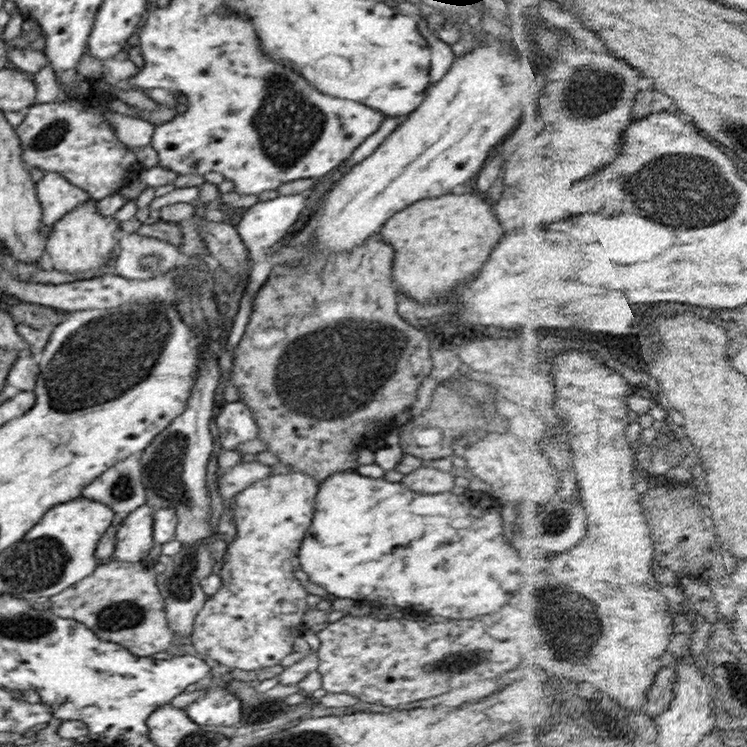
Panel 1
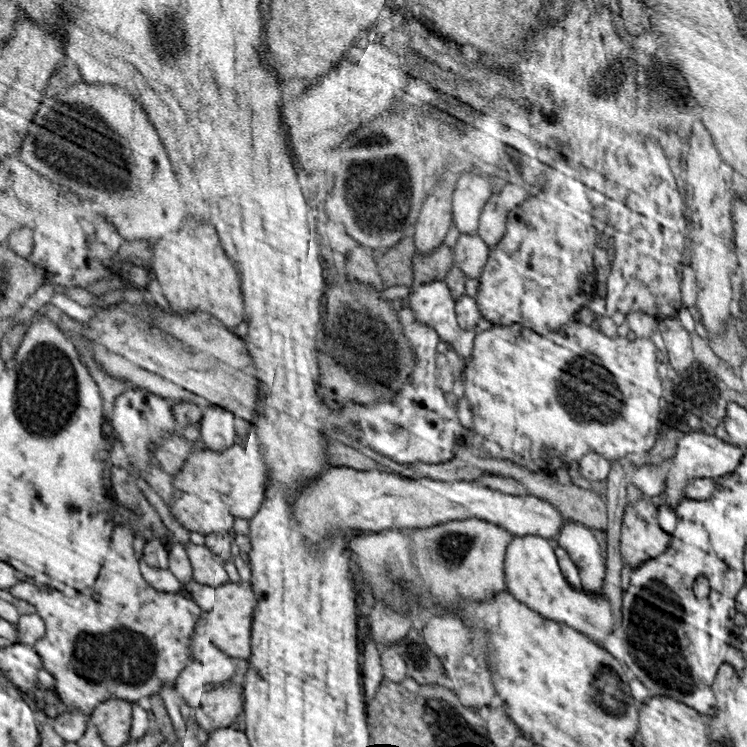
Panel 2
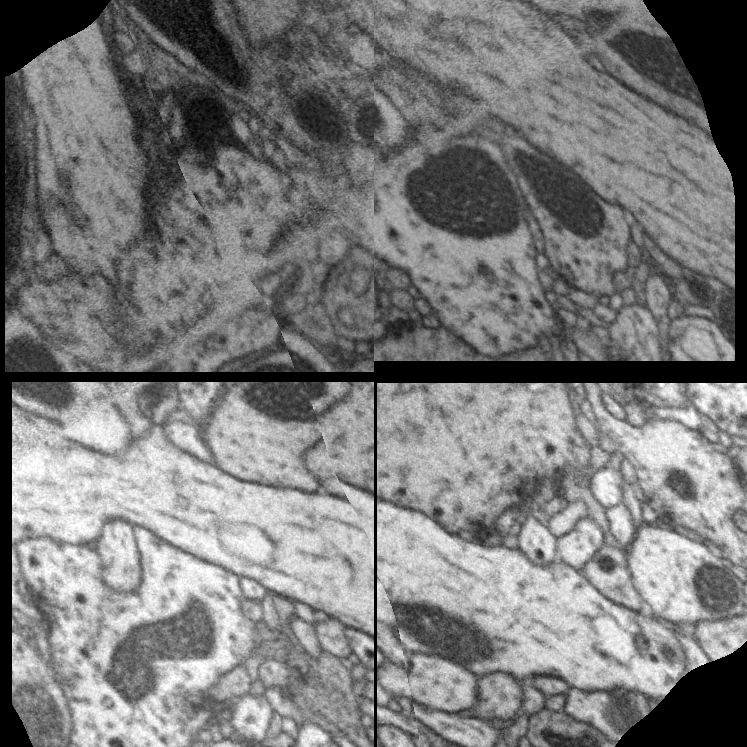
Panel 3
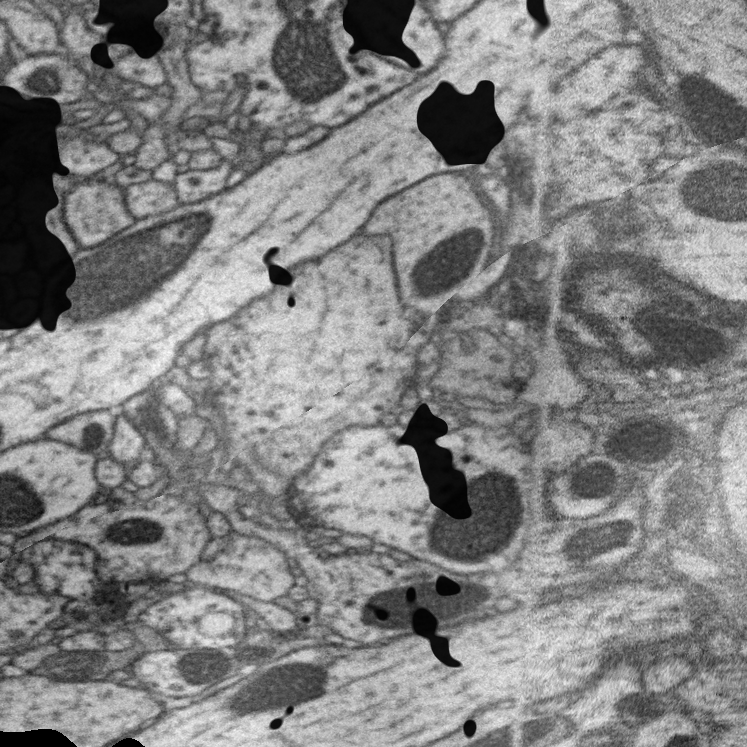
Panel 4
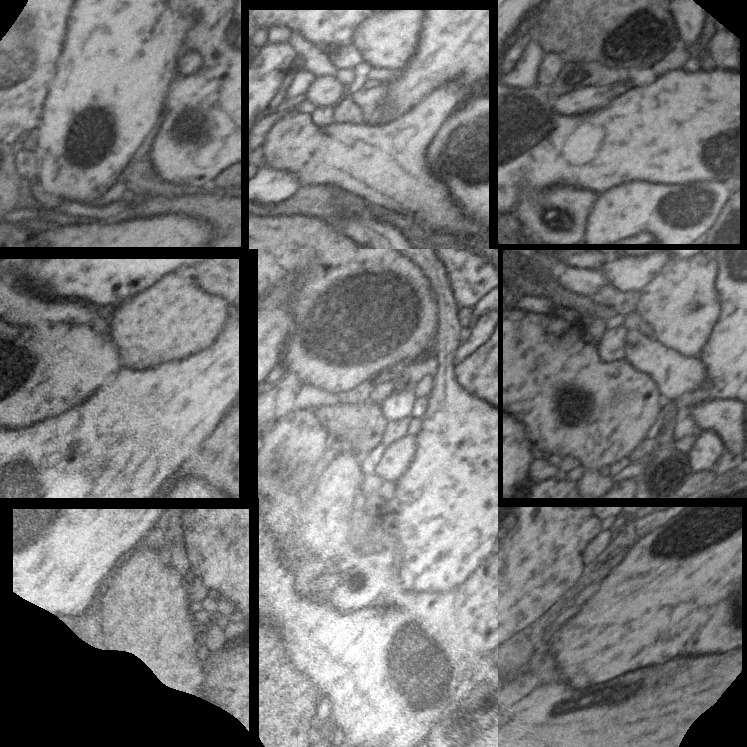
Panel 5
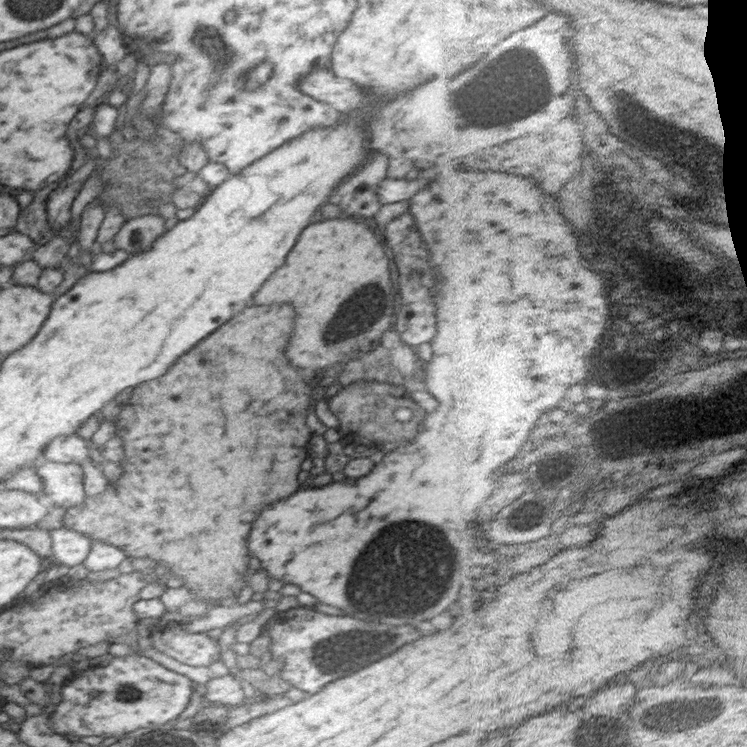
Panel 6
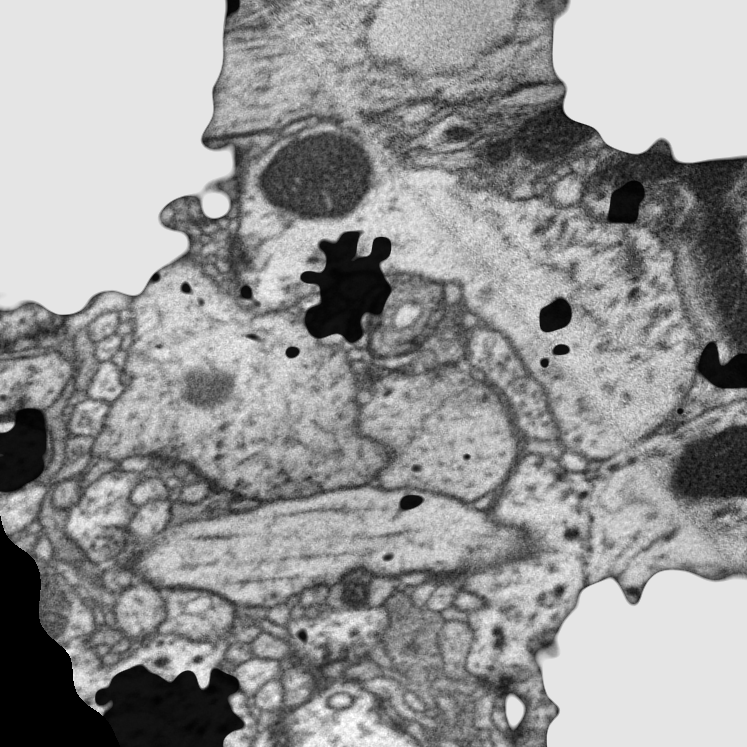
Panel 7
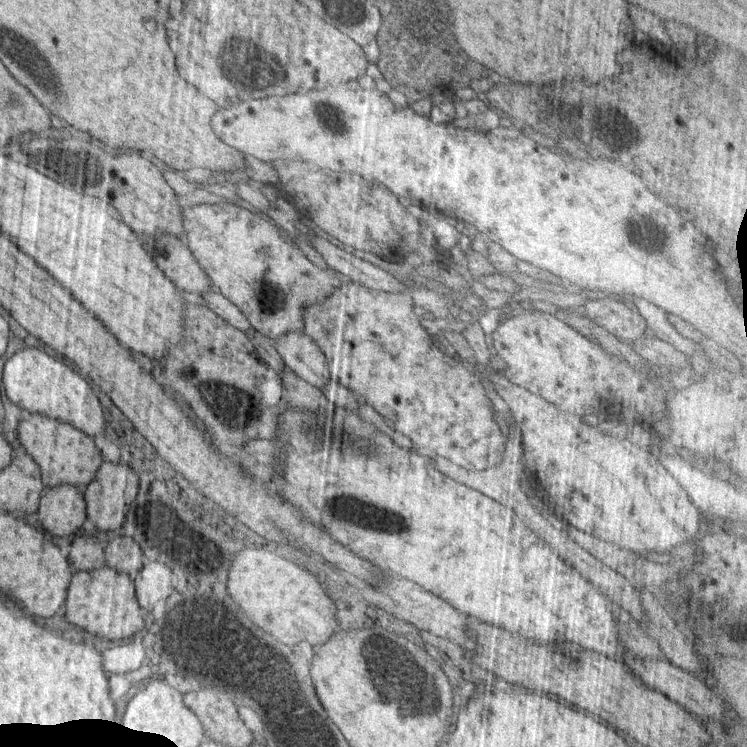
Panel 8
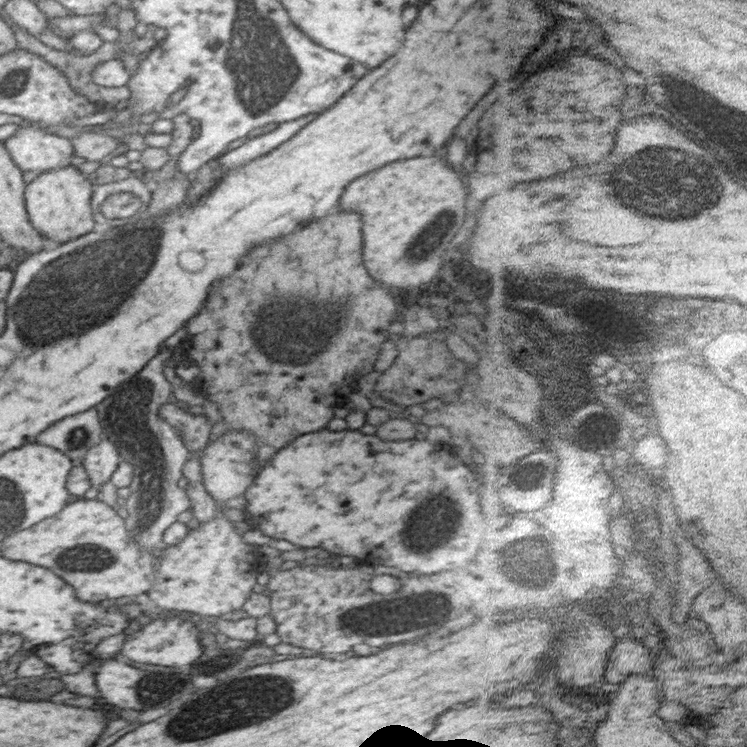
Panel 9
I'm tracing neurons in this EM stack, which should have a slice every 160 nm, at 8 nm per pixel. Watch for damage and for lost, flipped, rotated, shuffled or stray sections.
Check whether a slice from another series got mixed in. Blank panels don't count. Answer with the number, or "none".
8

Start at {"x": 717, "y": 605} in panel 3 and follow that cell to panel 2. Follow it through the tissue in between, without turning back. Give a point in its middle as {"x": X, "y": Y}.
{"x": 533, "y": 572}

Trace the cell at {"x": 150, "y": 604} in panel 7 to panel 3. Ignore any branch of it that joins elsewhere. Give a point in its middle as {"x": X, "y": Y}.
{"x": 501, "y": 698}

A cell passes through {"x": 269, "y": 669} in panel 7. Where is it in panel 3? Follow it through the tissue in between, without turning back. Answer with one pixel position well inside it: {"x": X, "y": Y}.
{"x": 395, "y": 739}

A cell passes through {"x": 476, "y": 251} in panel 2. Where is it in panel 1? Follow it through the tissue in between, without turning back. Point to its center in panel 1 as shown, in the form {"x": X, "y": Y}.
{"x": 427, "y": 480}

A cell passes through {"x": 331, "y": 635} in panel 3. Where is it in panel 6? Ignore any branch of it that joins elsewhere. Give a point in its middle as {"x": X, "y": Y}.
{"x": 136, "y": 236}

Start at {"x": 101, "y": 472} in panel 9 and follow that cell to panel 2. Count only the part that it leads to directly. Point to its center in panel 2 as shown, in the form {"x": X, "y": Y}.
{"x": 578, "y": 538}

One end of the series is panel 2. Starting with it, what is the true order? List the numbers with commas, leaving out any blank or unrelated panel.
2, 5, 1, 9, 4, 3, 6, 7

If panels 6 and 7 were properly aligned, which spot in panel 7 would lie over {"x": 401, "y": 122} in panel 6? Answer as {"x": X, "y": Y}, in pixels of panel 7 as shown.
{"x": 624, "y": 509}

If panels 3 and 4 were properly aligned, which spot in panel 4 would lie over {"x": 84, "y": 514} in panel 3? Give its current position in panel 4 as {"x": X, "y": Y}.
{"x": 467, "y": 40}

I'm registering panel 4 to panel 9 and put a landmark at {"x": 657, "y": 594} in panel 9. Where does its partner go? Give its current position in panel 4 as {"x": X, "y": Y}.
{"x": 700, "y": 603}

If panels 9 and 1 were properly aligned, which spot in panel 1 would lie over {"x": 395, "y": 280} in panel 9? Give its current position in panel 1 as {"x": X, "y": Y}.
{"x": 426, "y": 326}

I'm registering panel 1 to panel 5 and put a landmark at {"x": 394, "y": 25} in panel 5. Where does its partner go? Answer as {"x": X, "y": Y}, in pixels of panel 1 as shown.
{"x": 72, "y": 215}

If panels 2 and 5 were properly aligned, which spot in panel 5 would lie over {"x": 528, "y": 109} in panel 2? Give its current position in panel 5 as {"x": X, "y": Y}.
{"x": 373, "y": 606}

